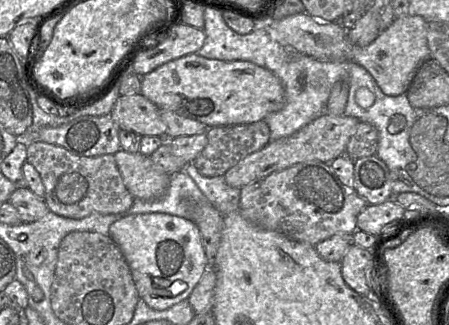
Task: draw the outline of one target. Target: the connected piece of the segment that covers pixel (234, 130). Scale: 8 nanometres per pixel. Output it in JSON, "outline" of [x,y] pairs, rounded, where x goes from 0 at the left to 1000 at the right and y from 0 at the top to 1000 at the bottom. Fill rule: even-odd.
{"outline":[[[588,372],[519,388],[465,394],[459,406],[461,443],[430,492],[445,535],[459,545],[497,542],[503,526],[548,480],[579,462],[601,434],[601,397]]]}

